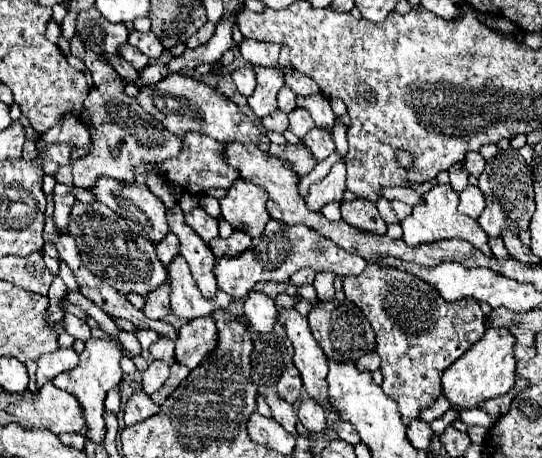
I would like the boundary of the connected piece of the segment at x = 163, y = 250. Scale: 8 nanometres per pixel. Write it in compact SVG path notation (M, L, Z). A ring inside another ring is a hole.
M172 232L156 246L156 254L158 254L160 262L164 264L164 268L168 268L168 262L172 262L172 258L178 256L178 246L180 246L180 242L176 242L176 234L172 234Z

